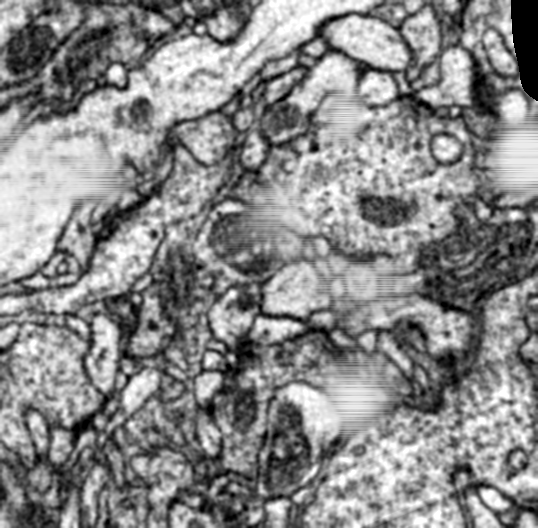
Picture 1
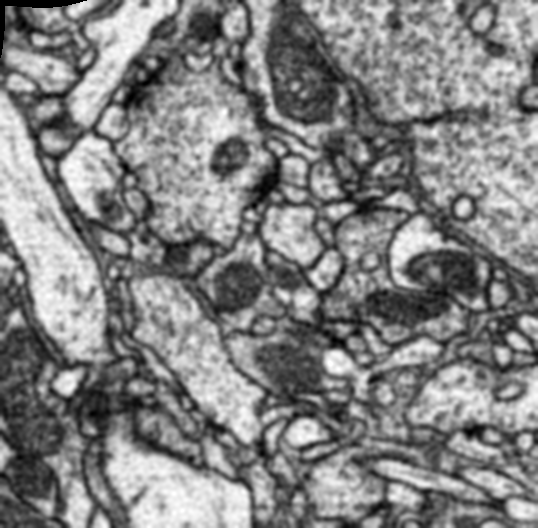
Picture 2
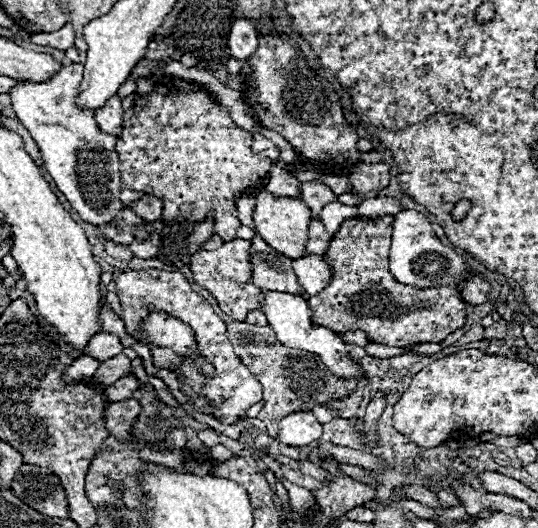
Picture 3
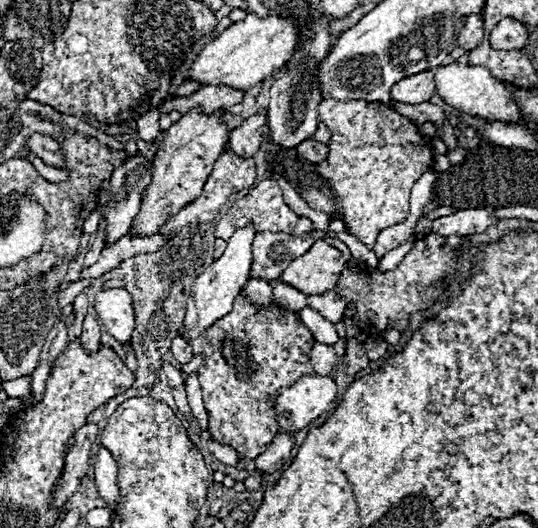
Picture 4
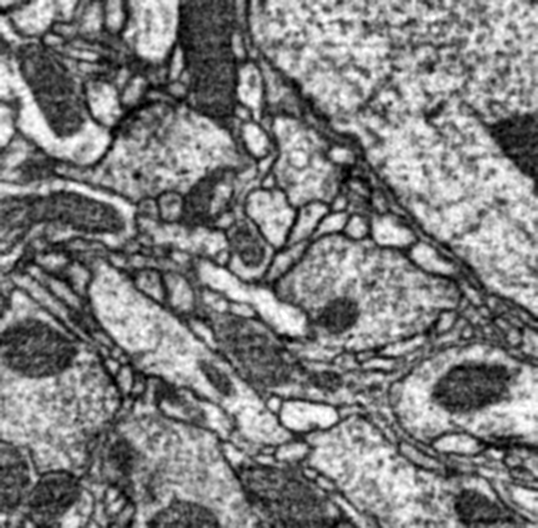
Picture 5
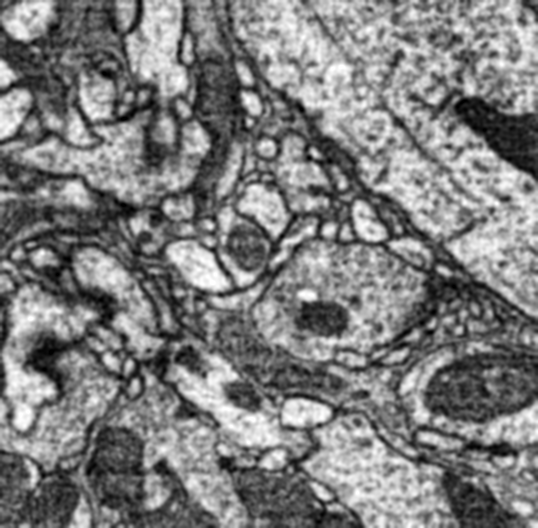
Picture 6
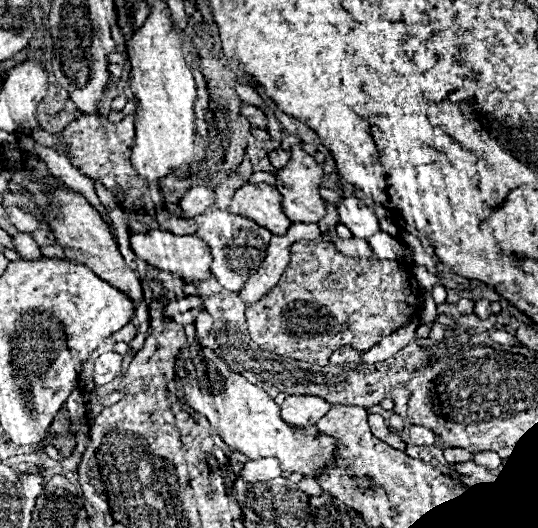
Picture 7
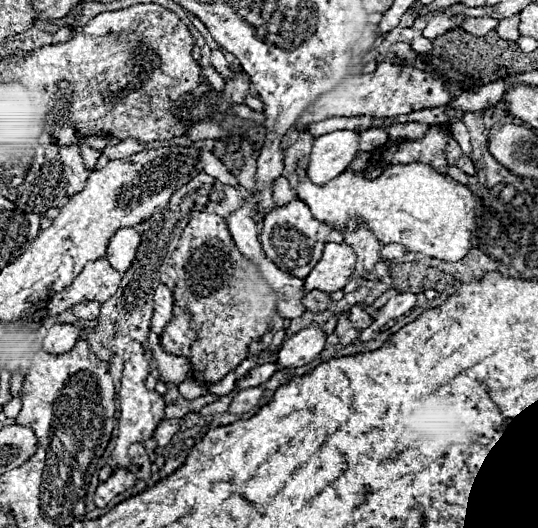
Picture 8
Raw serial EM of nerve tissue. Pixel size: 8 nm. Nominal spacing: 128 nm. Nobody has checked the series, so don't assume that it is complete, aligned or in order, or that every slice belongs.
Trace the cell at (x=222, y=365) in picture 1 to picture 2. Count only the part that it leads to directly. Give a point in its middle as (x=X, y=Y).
(x=354, y=344)

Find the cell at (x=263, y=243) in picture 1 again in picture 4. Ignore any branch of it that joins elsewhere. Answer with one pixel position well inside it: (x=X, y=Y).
(x=266, y=208)

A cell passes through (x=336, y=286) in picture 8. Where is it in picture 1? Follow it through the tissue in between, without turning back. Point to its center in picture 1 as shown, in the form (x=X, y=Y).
(x=296, y=290)

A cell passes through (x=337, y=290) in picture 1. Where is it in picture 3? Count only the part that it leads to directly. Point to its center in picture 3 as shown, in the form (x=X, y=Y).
(x=280, y=182)

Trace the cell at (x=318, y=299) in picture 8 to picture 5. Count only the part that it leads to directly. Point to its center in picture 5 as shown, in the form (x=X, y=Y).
(x=303, y=172)

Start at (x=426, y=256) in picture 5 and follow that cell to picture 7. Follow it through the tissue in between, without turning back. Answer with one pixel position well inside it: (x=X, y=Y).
(x=387, y=249)

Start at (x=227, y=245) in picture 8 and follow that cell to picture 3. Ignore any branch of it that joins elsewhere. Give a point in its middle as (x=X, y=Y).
(x=364, y=296)

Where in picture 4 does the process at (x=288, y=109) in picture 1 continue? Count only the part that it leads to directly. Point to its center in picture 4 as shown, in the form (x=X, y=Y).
(x=408, y=33)

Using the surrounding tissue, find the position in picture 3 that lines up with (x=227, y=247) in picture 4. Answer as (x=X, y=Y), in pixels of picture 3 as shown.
(x=248, y=304)

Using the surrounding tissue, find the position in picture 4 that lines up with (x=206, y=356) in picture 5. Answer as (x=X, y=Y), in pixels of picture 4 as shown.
(x=171, y=210)

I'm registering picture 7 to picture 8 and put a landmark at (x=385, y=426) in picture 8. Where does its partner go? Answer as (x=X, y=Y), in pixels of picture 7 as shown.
(x=382, y=100)

